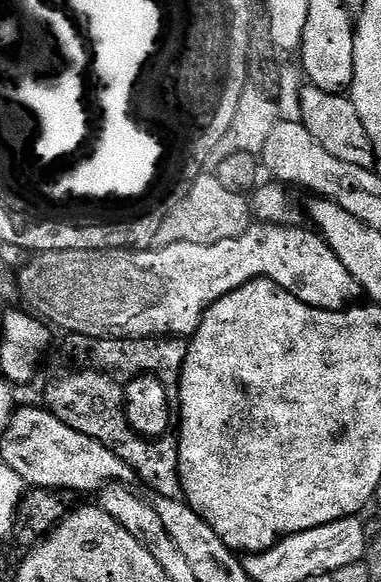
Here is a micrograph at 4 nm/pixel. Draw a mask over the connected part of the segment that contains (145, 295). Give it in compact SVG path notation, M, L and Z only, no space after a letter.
M262 222L252 223L251 228L245 230L245 234L241 234L241 238L233 238L232 240L217 242L209 246L201 246L193 242L177 242L173 246L165 246L164 248L152 247L150 250L110 248L110 250L57 250L56 252L41 252L32 255L28 259L27 265L24 268L18 269L17 272L19 296L22 299L27 299L32 304L30 307L48 325L54 326L56 329L58 329L57 327L64 328L64 333L67 334L92 336L93 338L101 338L102 340L121 340L124 338L190 338L195 335L201 318L209 310L209 306L216 304L225 294L229 294L233 290L245 286L250 280L262 280L264 278L273 281L278 288L283 288L289 294L293 294L301 302L305 302L309 306L320 308L326 312L342 312L343 309L352 307L360 299L358 296L361 296L361 289L357 278L353 278L353 274L349 274L349 270L345 270L344 264L341 263L341 258L337 258L337 254L333 254L333 250L323 241L323 237L318 232L307 226L284 226Z

